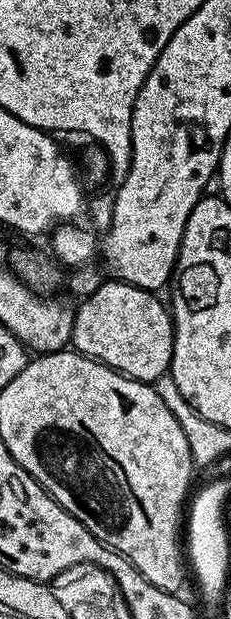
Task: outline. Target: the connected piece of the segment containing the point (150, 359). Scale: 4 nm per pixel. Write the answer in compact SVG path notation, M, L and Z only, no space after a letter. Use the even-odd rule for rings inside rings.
M104 280L98 289L92 291L91 296L78 302L79 310L77 308L74 310L71 323L71 345L74 352L91 357L102 365L108 365L134 381L153 383L158 377L164 376L171 367L175 326L168 306L164 302L162 305L155 297L158 296L154 292L138 289L136 285L129 285L126 281Z

